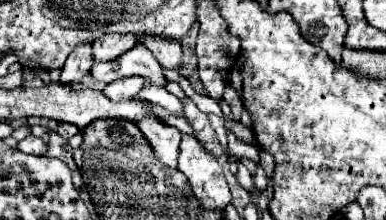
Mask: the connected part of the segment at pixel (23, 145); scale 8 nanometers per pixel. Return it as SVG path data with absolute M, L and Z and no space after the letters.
M35 135L23 139L17 147L19 147L23 153L33 153L33 155L45 155L45 153L47 153L47 145L45 145L39 137L35 137Z

